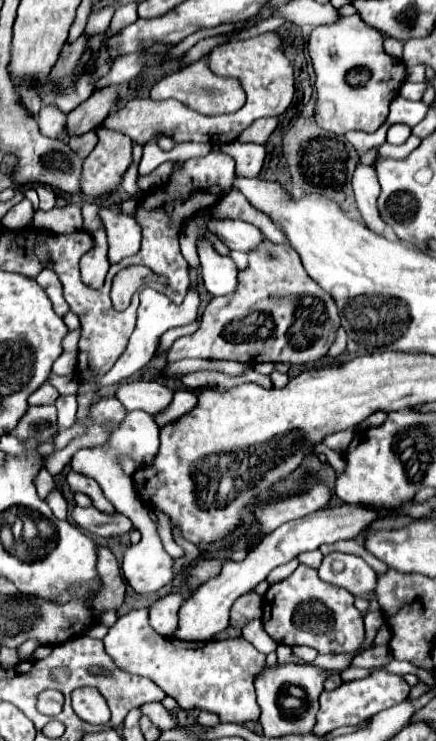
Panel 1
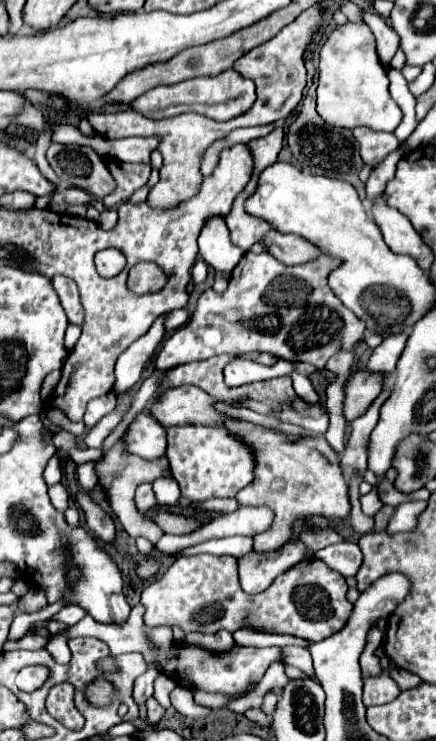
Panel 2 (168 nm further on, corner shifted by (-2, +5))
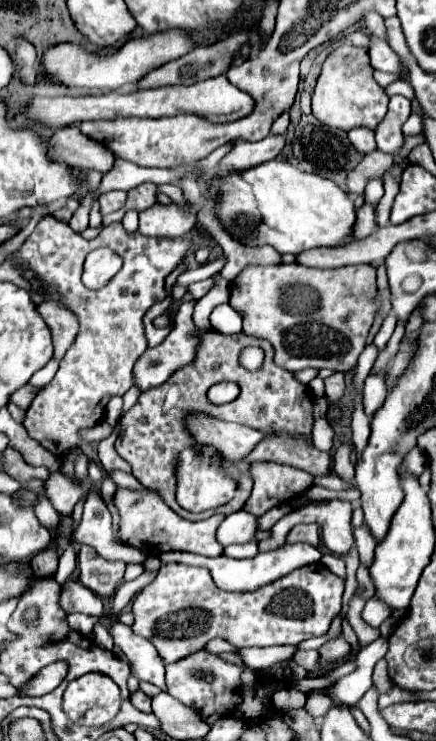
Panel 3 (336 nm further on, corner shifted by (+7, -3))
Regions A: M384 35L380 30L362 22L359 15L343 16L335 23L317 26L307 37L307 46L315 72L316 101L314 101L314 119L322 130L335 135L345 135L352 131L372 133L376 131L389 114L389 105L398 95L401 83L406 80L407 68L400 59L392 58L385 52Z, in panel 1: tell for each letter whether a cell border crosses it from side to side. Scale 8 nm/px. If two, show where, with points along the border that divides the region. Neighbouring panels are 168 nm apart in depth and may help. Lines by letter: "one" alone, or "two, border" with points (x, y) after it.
A: one

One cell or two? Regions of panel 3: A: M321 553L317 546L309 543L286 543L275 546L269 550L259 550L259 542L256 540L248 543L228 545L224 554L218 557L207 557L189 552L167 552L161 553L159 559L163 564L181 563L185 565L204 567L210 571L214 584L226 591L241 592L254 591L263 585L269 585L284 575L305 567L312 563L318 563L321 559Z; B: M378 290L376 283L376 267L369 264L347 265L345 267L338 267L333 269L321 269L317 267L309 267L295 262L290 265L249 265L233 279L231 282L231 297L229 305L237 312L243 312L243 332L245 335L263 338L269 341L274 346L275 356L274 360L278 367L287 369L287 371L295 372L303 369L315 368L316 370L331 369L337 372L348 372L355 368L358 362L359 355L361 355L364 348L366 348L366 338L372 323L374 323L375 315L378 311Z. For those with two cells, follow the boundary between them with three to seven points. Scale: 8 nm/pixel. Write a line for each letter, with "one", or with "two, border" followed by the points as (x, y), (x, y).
A: two, border (260, 551), (248, 558), (234, 558), (226, 554), (223, 555)
B: one

